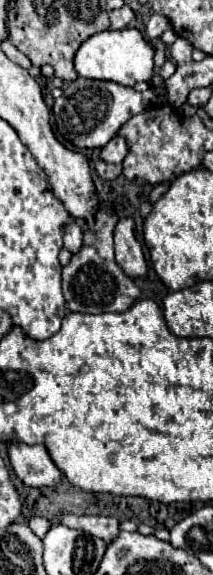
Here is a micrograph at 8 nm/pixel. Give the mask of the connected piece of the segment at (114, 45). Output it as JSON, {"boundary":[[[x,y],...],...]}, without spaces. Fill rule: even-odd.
{"boundary":[[[136,28],[104,30],[90,36],[76,52],[74,64],[76,72],[92,80],[112,80],[122,86],[134,86],[138,82],[150,82],[152,78],[152,58],[154,46]]]}

